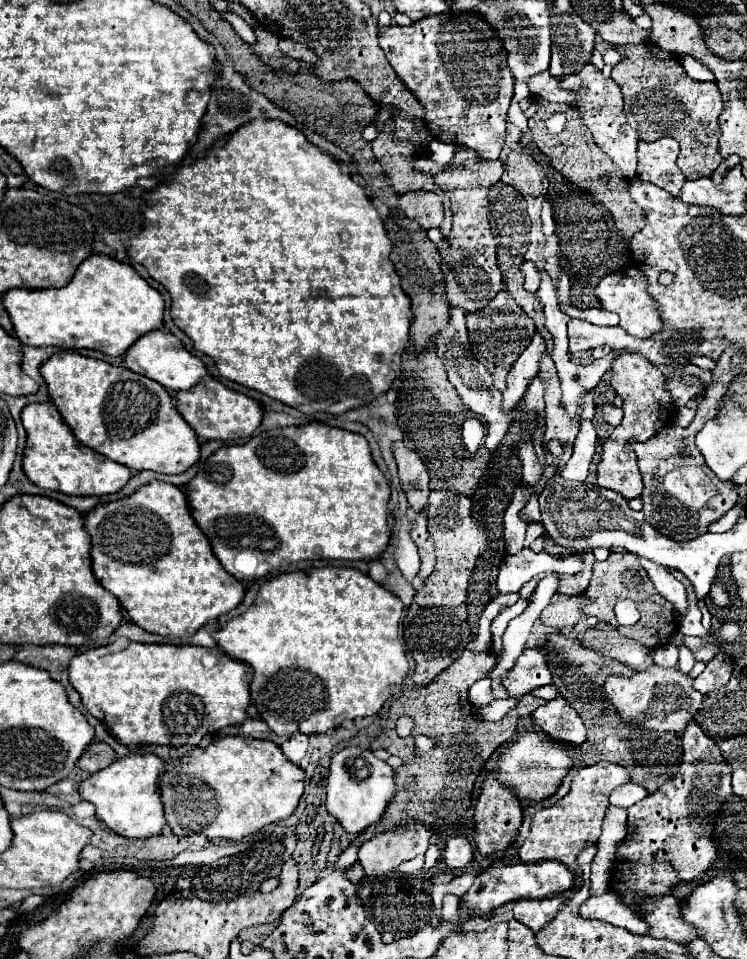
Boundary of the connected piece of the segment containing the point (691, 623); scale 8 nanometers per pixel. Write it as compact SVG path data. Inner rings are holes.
M670 570L670 572L684 584L687 591L688 610L686 610L686 614L680 618L680 628L678 628L678 630L680 630L682 634L688 634L688 636L698 636L698 638L702 638L702 640L708 642L708 644L716 644L716 642L710 638L708 630L702 626L702 612L700 612L700 608L698 608L698 600L693 585L680 571Z

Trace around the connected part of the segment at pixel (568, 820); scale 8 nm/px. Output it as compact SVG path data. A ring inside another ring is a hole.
M598 762L594 766L584 766L572 778L570 792L558 800L550 808L542 808L534 814L530 824L530 834L518 850L522 862L542 862L556 860L572 868L576 864L576 856L582 848L596 844L596 836L600 836L600 826L604 812L608 808L610 792L628 782L628 770L624 766L612 762Z

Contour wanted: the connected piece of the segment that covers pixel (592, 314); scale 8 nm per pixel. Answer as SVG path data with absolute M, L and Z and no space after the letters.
M560 304L560 310L570 316L570 318L576 318L576 320L584 320L584 322L590 322L590 324L596 324L596 326L618 326L618 316L616 312L610 312L610 310L604 310L604 308L588 308L588 310L578 310L570 304Z

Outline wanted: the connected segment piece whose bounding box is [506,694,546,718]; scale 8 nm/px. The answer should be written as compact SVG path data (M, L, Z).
M528 694L528 696L522 696L520 698L520 702L506 714L506 718L520 718L520 716L528 716L528 714L532 714L538 706L542 706L542 704L546 704L546 700L542 700L542 698L536 698L536 696L532 696L532 694Z

